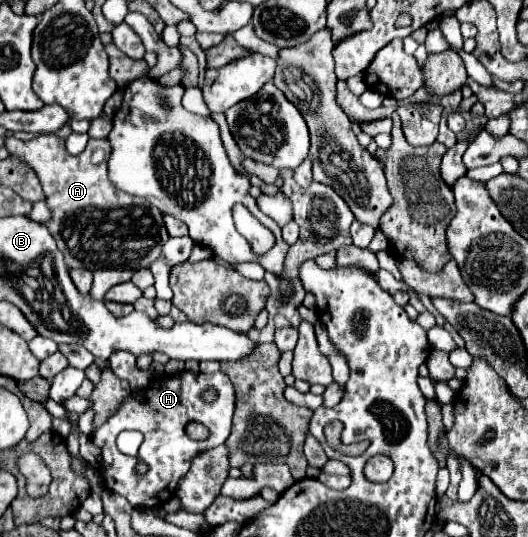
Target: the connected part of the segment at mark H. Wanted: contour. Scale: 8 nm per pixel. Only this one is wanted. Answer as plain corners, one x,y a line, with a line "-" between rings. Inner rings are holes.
184,370
174,376
156,376
156,382
150,382
146,388
138,390
138,394
130,394
128,400
122,400
116,414
108,422
104,422
92,438
92,442
102,450
100,476
104,480
104,486
124,496
134,508
162,506
176,492
180,478
184,478
186,472
190,470
192,456
224,444
232,428
232,412
234,412
234,388
228,376
222,372
202,374
-
208,386
214,386
218,390
220,400
214,400
212,404
200,400
200,392
206,390
-
190,422
204,422
206,428
210,430
208,440
198,442
188,438
184,428
-
122,430
138,430
144,434
144,442
138,450
138,456
126,456
116,448
116,436
-
136,460
142,460
150,466
146,476
136,476
134,472

